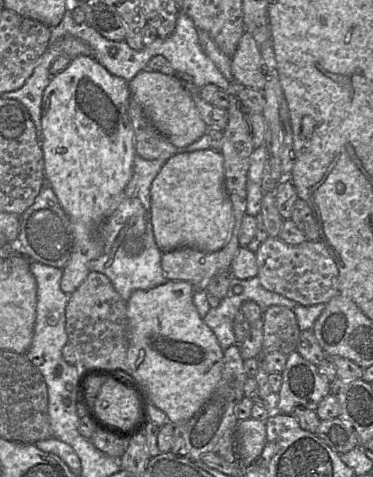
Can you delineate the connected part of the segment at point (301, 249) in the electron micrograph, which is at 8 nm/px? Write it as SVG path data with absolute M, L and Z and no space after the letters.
M268 237L255 252L261 285L268 291L282 295L303 306L326 304L339 294L339 270L320 241L306 240L297 245L283 242L279 237Z

